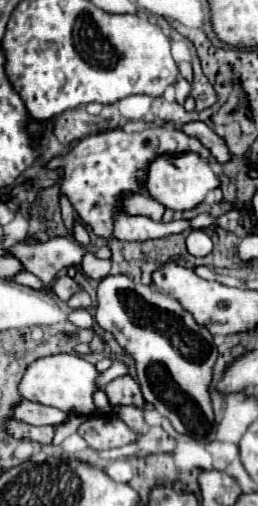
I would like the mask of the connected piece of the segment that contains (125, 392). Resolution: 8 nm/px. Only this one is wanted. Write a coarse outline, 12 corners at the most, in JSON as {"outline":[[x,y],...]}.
{"outline":[[119,376],[105,386],[111,406],[131,404],[153,408],[143,400],[131,376]]}

